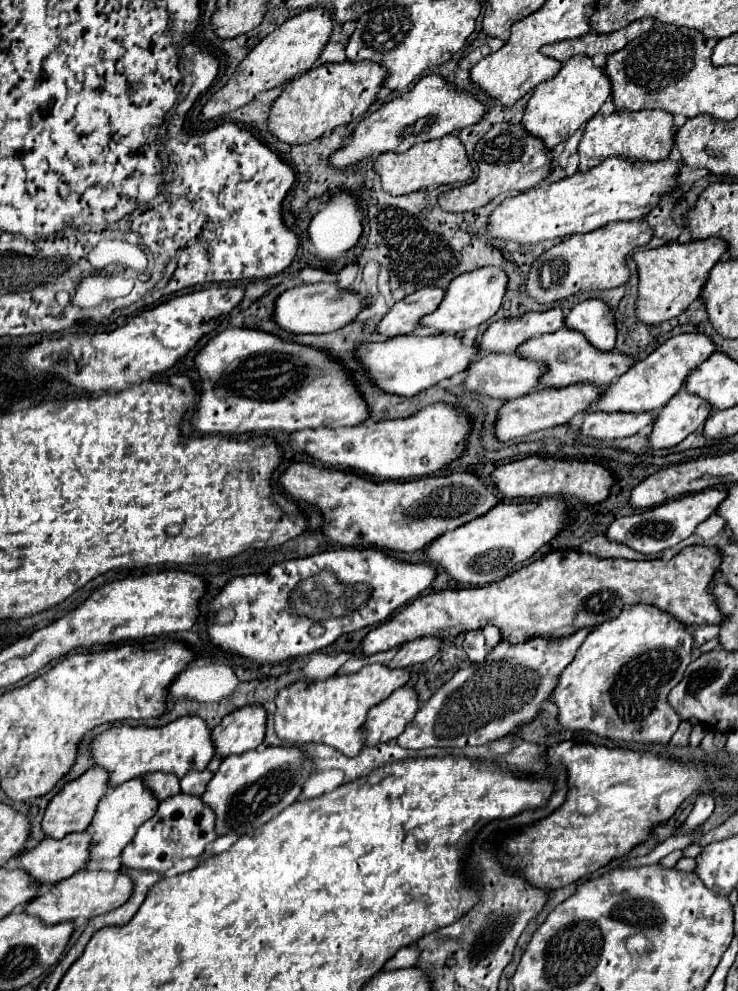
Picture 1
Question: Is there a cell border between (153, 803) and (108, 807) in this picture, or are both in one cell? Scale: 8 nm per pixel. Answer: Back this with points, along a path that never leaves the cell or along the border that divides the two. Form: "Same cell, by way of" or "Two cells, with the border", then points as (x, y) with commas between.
Same cell, by way of (126, 802)

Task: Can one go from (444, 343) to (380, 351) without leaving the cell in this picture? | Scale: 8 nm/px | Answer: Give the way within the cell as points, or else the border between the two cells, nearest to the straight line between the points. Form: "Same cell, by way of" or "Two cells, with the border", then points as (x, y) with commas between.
Same cell, by way of (412, 350)

